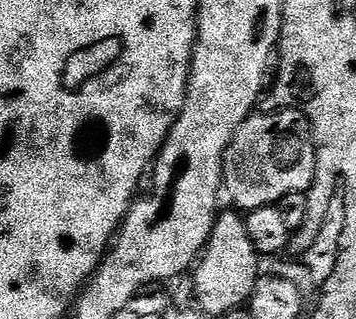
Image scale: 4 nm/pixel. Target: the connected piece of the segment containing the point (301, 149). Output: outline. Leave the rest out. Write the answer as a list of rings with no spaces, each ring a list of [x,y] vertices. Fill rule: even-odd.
[[[296,111],[258,112],[248,117],[233,136],[233,141],[225,152],[225,161],[221,164],[223,193],[234,201],[241,211],[262,209],[268,205],[276,206],[287,195],[308,193],[313,187],[313,172],[317,166],[317,150],[313,148],[313,135],[308,121]]]

